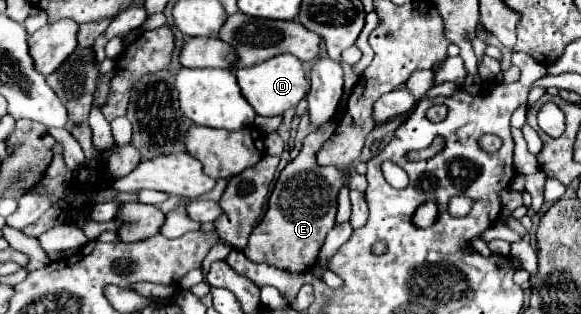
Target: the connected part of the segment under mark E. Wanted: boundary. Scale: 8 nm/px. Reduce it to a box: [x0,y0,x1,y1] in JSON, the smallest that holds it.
[244,122,344,272]

